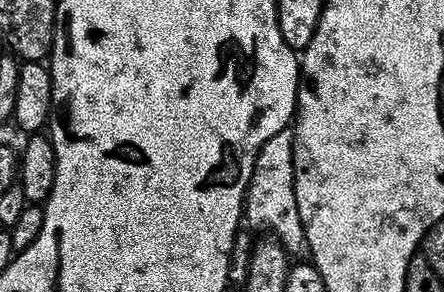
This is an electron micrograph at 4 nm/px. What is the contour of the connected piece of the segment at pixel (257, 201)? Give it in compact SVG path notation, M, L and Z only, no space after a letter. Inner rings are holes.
M286 129L278 132L278 136L274 136L263 146L256 157L256 167L246 195L247 225L258 226L262 230L268 230L264 232L271 232L292 256L308 250L302 216L298 212L296 169L294 168L295 143L295 133L291 129Z

